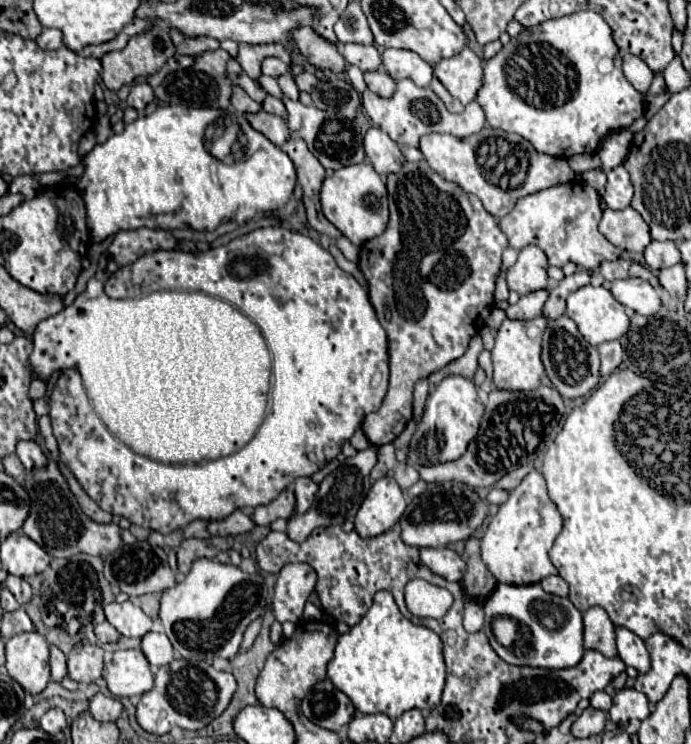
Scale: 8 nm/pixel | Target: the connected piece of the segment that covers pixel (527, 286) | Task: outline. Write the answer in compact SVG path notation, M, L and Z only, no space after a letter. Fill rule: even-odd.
M523 247L515 265L507 269L507 283L511 291L527 295L547 287L547 259L539 247Z

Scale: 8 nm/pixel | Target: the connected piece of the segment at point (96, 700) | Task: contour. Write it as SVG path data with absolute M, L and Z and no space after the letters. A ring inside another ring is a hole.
M97 693L89 701L89 713L97 721L117 721L117 717L121 715L121 711L123 711L121 701L115 699L115 697L107 697L103 693Z

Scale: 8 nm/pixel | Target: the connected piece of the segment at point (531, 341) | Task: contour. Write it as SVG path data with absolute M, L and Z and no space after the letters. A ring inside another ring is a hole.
M507 317L495 335L495 347L491 351L491 359L493 359L493 383L497 389L533 391L533 387L539 387L539 379L543 375L543 367L539 359L541 337L533 337L527 325L529 321Z

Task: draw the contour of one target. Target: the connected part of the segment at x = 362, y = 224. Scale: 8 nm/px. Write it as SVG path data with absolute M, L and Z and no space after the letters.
M363 161L359 165L341 167L329 173L321 185L321 207L323 215L353 243L361 245L385 231L389 211L387 211L387 189L383 179L375 173L373 165Z

